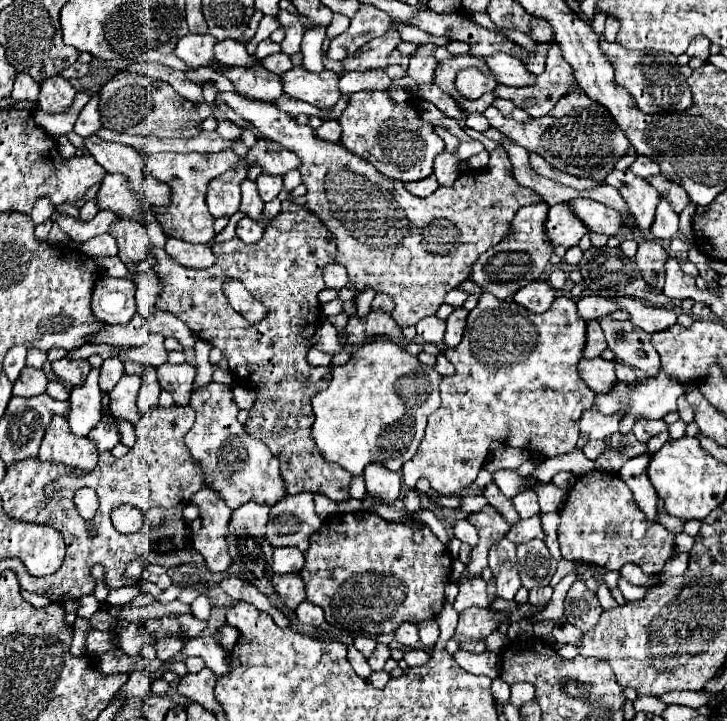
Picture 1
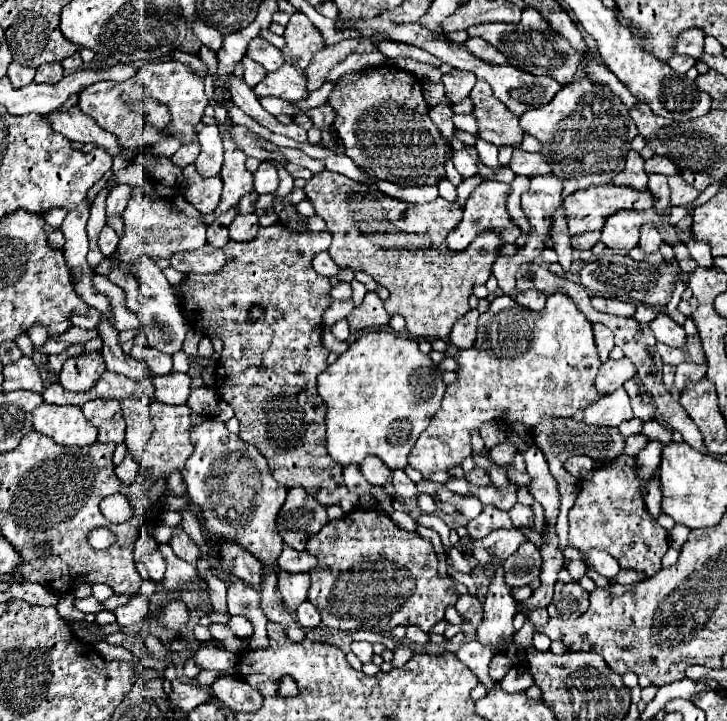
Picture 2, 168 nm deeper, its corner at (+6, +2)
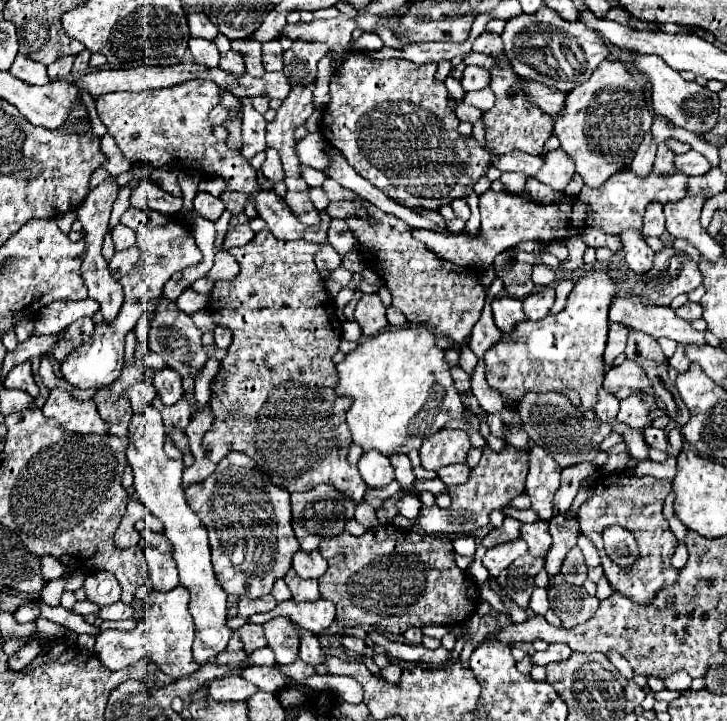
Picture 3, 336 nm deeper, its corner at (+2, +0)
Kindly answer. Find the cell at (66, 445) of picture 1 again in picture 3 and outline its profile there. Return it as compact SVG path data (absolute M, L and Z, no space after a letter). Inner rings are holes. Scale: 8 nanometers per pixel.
M51 390L43 414L59 420L67 432L79 434L107 434L107 424L101 420L93 400L77 400L67 390Z

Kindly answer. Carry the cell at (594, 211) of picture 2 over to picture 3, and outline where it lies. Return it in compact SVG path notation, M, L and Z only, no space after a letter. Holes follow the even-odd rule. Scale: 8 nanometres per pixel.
M619 172L615 176L611 176L605 184L601 184L599 188L589 188L583 186L583 190L579 192L579 200L583 200L589 206L589 220L587 220L587 228L597 228L603 232L611 232L611 234L619 234L621 230L641 230L643 226L643 212L647 208L647 204L661 202L677 202L681 198L685 198L687 194L687 176L683 172L673 172L669 176L663 174L655 174L651 172L647 178L639 178L635 176L635 172Z

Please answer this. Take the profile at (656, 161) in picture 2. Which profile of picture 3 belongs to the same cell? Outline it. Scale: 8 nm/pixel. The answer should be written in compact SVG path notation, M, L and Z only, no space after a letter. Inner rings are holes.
M689 150L687 154L679 154L675 156L675 170L683 170L689 176L699 176L705 174L711 168L709 160L705 156L701 156L695 150Z

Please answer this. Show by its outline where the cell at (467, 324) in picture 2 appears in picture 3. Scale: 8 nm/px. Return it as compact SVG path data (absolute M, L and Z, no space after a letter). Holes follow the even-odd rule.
M487 304L483 314L481 314L481 318L479 318L479 322L473 328L469 348L473 350L473 354L477 358L483 358L483 354L489 350L489 346L493 346L501 336L503 336L503 332L495 326L493 314L491 314L491 306Z

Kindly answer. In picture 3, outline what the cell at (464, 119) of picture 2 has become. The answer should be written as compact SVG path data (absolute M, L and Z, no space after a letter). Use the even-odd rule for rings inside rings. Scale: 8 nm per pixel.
M459 104L459 108L455 108L455 112L457 112L457 118L461 120L461 122L477 122L479 118L481 118L481 110L479 108L475 108L475 106L471 106L471 104Z

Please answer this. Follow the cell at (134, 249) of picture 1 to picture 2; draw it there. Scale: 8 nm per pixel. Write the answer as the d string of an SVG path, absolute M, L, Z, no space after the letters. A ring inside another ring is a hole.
M139 256L139 260L135 260L135 278L139 284L139 312L137 314L139 314L139 320L143 324L149 344L165 354L179 352L189 326L187 326L179 300L175 298L175 292L171 290L167 278L163 276L161 268L149 256Z

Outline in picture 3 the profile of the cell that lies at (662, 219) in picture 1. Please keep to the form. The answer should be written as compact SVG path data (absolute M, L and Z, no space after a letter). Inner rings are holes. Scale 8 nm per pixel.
M659 144L659 150L657 150L657 160L655 160L655 168L653 172L657 174L671 174L675 168L673 168L673 162L675 162L675 154L667 148L667 144Z

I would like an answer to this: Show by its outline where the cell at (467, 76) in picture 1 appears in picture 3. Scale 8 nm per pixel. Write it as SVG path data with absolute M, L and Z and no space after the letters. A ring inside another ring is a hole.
M467 66L465 72L463 72L463 78L461 78L461 86L465 92L469 90L481 90L487 86L489 82L489 72L483 70L481 66Z

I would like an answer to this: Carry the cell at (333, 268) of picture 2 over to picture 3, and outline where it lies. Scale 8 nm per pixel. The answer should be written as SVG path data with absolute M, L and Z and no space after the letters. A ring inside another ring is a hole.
M323 244L315 254L315 264L319 270L337 270L341 266L341 256L331 244Z

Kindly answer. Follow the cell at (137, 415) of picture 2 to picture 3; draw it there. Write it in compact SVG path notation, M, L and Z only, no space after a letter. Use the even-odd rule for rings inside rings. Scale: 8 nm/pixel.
M149 406L143 414L133 414L129 424L129 446L127 446L127 462L133 468L133 487L139 500L155 514L163 526L165 536L173 544L173 558L179 568L179 580L191 592L189 612L195 620L195 642L193 642L193 658L199 664L211 664L219 652L223 652L233 634L227 628L227 594L221 590L215 580L215 572L211 566L211 550L207 540L207 528L201 524L199 516L185 504L185 494L181 486L183 460L171 460L165 450L165 432L161 414Z

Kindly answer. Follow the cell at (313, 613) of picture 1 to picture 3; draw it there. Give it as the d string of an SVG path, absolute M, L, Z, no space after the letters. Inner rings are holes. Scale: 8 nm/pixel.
M317 600L317 602L281 602L277 608L265 614L255 614L248 619L249 624L264 624L265 622L278 617L289 616L295 620L301 628L319 634L335 620L335 604L329 600Z

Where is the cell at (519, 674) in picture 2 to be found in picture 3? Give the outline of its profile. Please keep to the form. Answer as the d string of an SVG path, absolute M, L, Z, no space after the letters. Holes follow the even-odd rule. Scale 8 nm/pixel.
M549 644L549 648L541 654L533 654L533 664L539 664L539 666L547 666L551 662L557 662L557 660L567 660L571 656L571 648L563 646L563 644Z

